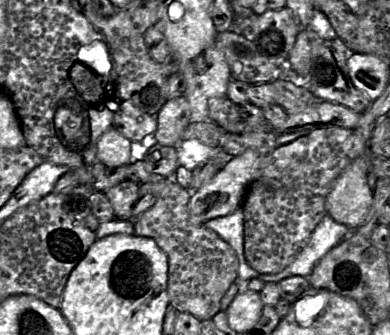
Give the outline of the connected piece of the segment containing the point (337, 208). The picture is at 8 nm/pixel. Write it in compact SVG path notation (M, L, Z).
M354 160L340 174L326 197L327 215L350 230L365 222L373 203L367 173L366 161Z

